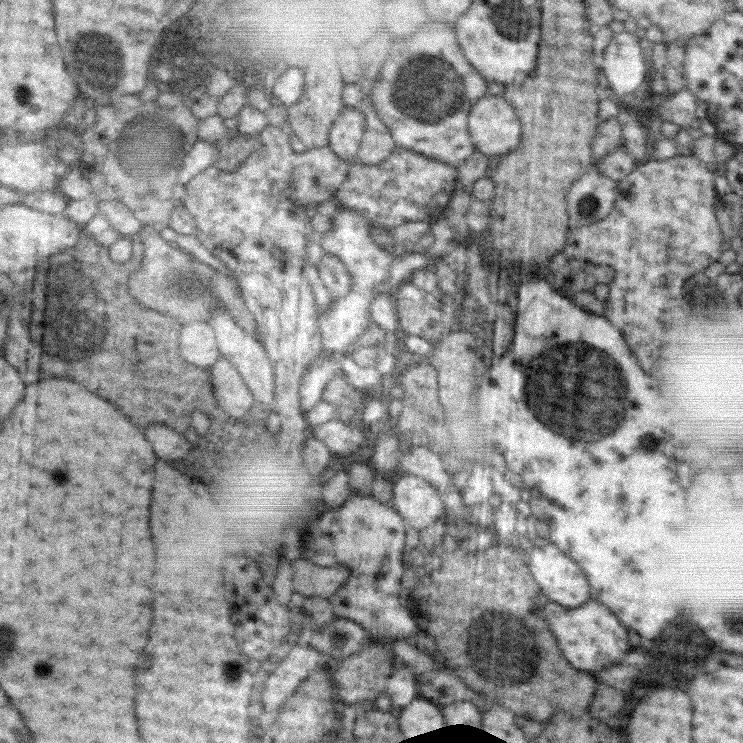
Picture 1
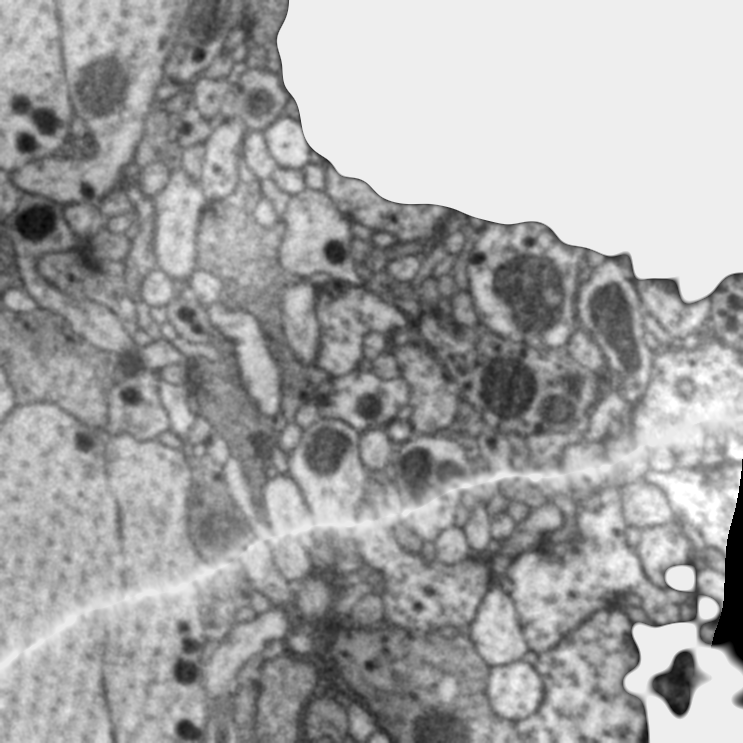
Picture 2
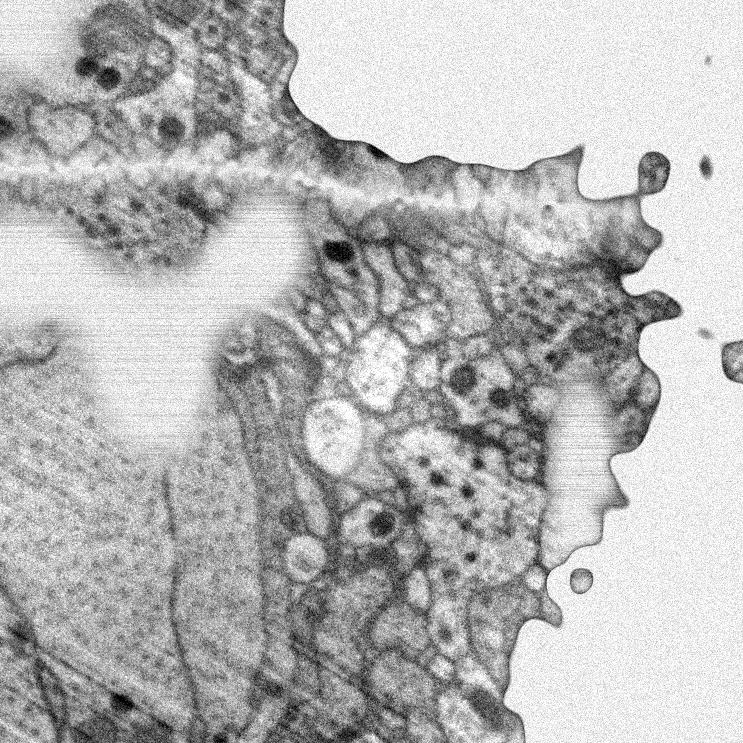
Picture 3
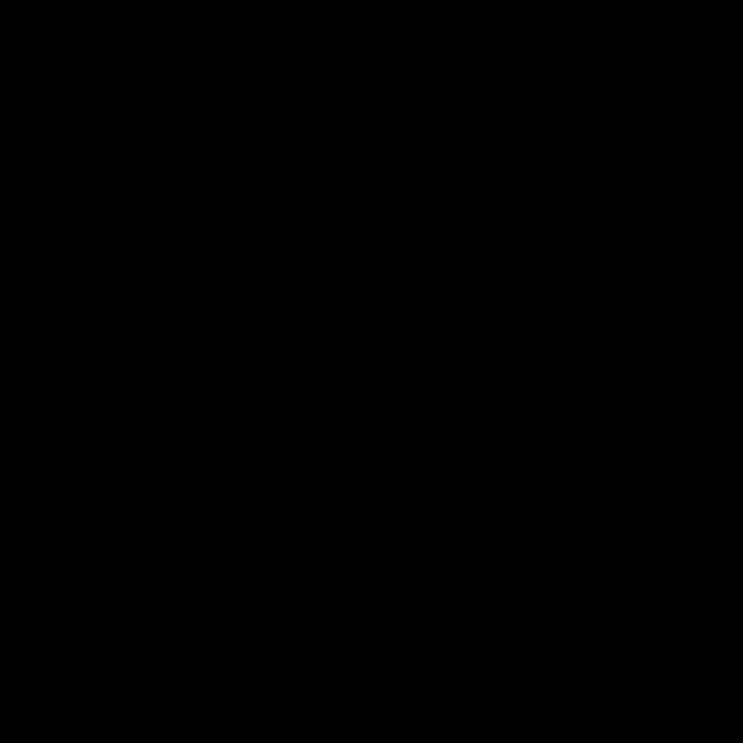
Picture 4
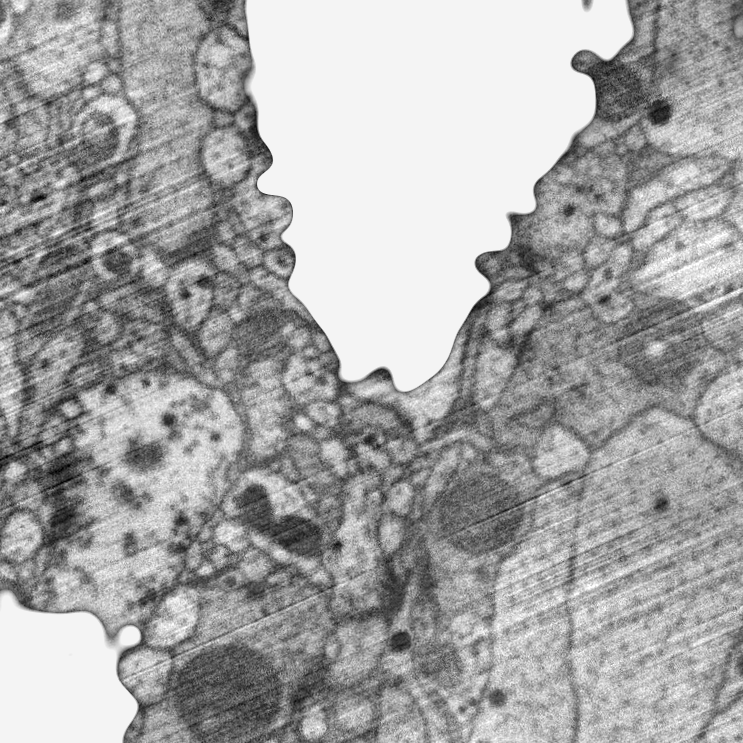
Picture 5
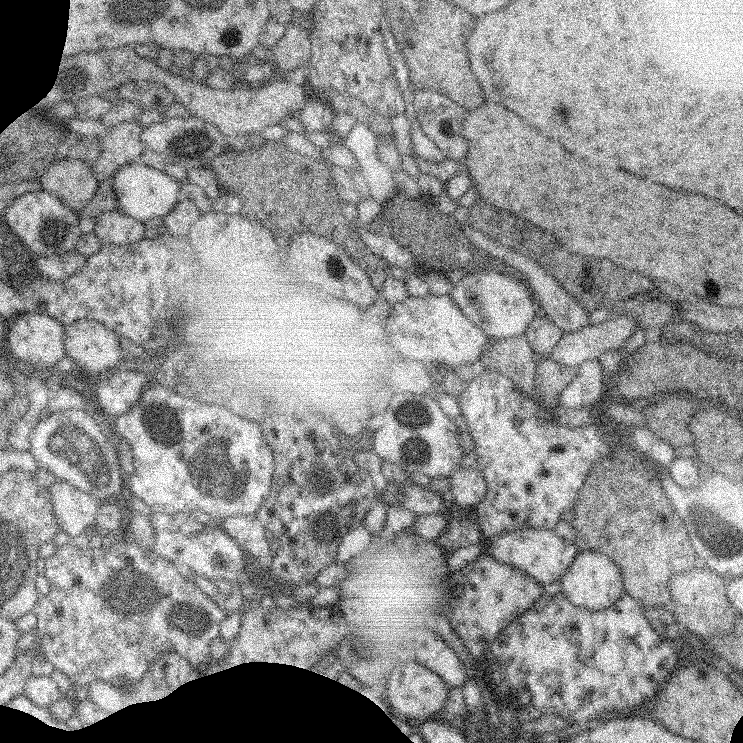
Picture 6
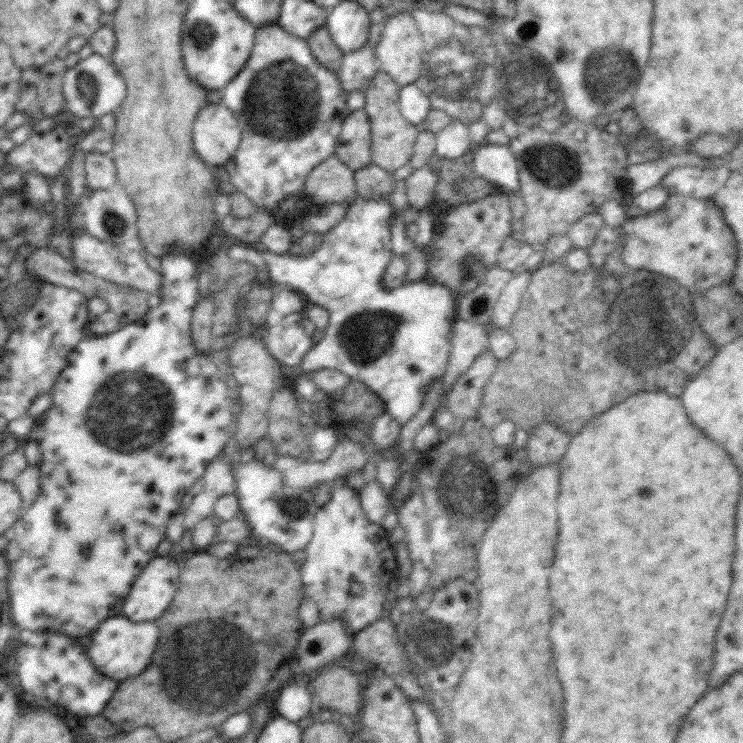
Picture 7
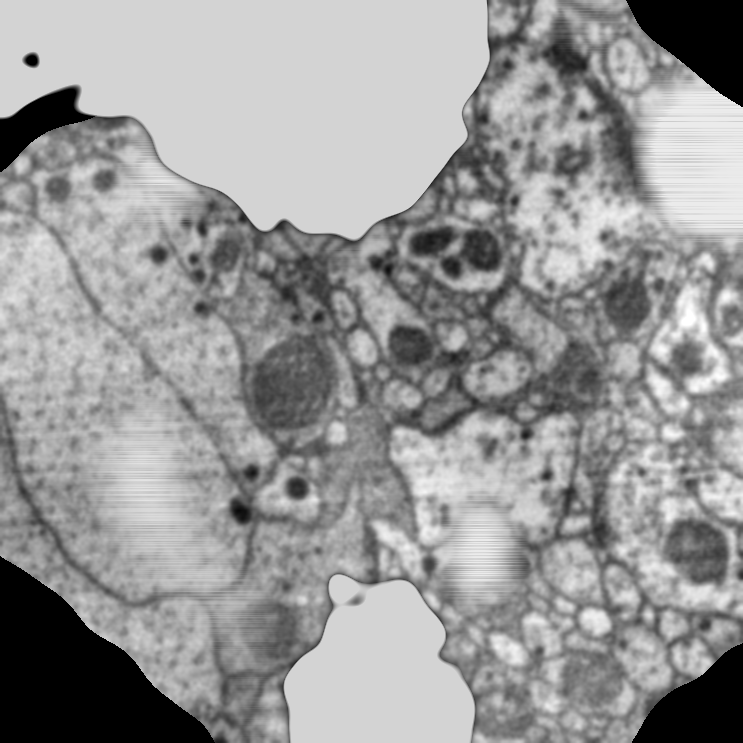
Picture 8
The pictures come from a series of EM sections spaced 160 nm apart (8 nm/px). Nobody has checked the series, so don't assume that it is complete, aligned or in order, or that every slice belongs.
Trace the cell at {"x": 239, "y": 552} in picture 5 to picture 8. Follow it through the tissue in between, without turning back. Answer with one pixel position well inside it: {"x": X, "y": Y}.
{"x": 479, "y": 209}

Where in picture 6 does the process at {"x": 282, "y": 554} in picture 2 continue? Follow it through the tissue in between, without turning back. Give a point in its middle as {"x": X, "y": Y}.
{"x": 543, "y": 334}

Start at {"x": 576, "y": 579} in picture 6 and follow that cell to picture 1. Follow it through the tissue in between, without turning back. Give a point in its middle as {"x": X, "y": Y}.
{"x": 590, "y": 638}

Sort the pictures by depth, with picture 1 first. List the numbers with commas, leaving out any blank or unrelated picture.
1, 7, 5, 8, 2, 6, 3

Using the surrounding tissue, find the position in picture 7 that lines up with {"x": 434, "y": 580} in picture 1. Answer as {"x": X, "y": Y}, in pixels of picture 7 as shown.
{"x": 270, "y": 601}

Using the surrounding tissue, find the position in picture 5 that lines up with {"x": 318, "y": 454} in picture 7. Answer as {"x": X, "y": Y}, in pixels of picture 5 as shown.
{"x": 330, "y": 488}

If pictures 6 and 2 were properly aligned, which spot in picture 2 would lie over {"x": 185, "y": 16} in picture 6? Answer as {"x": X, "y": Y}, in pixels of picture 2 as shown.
{"x": 110, "y": 118}

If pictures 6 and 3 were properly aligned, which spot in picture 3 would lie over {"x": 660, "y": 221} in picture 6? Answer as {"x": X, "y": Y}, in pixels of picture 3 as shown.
{"x": 207, "y": 576}

